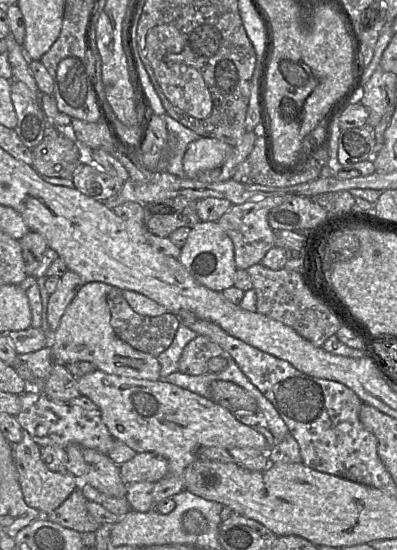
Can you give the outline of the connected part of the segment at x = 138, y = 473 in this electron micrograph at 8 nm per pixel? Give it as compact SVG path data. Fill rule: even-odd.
M138 452L119 466L122 480L127 484L136 482L157 483L168 474L168 461L153 452Z

